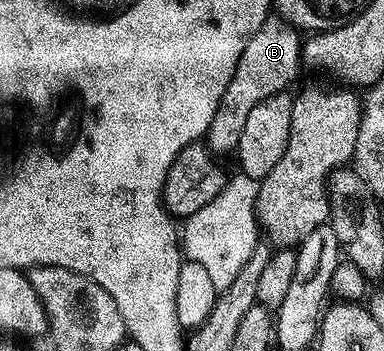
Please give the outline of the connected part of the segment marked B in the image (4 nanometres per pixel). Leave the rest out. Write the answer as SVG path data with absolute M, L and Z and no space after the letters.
M269 18L249 38L241 58L237 62L237 70L225 90L221 94L221 102L217 112L213 114L213 122L209 122L209 130L205 144L212 153L234 153L239 146L241 130L249 119L249 114L257 102L269 98L275 92L287 92L294 82L295 75L301 72L301 36L300 33L282 18Z

